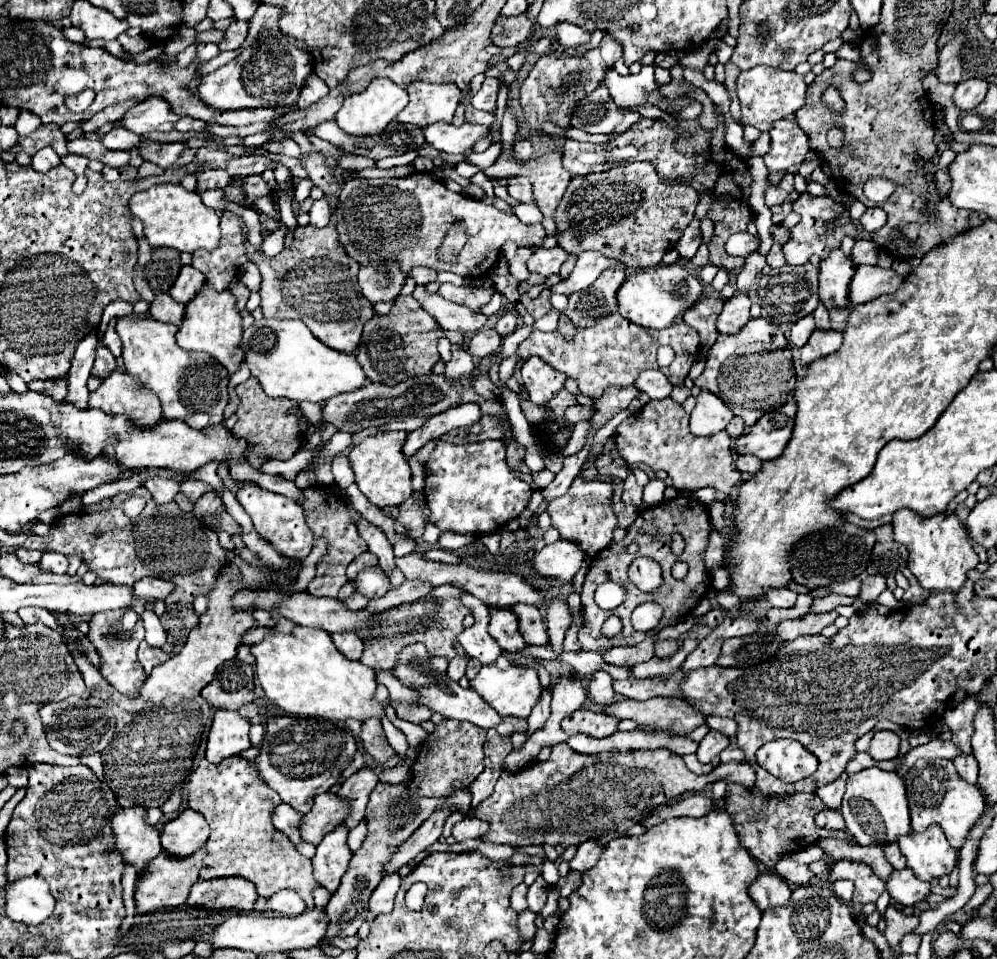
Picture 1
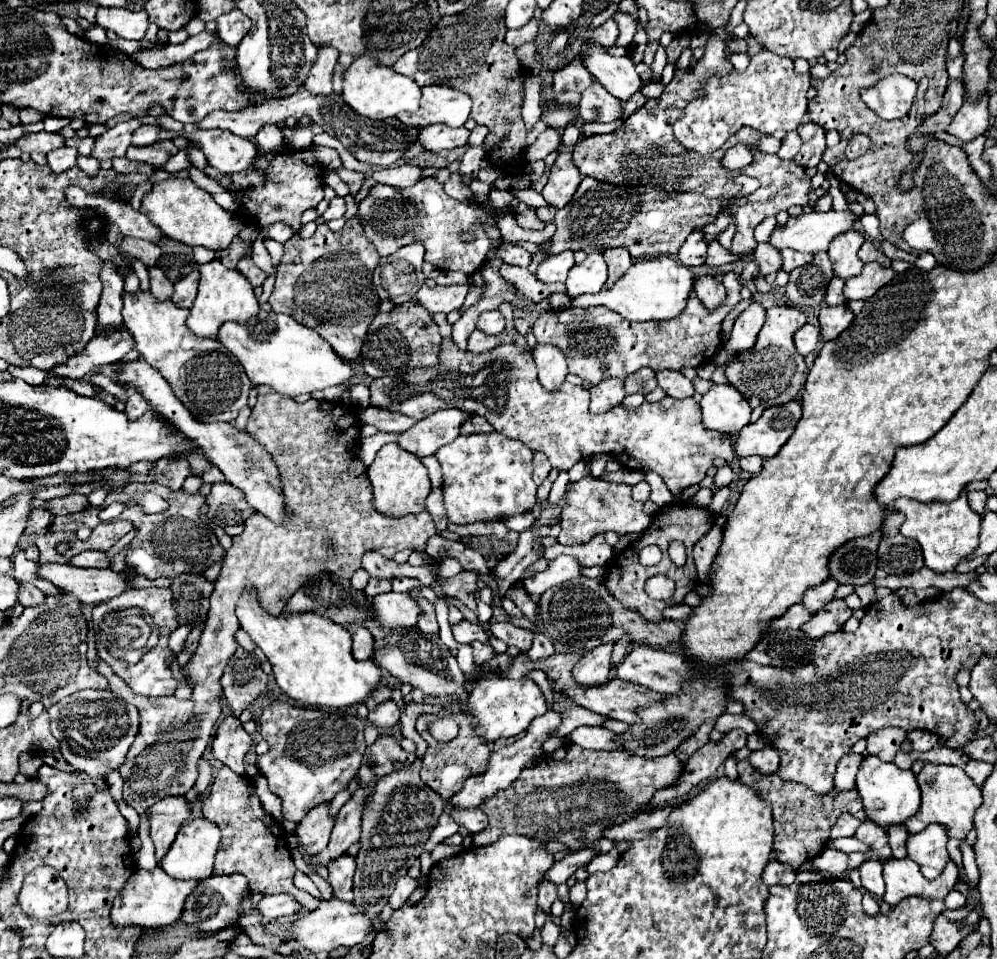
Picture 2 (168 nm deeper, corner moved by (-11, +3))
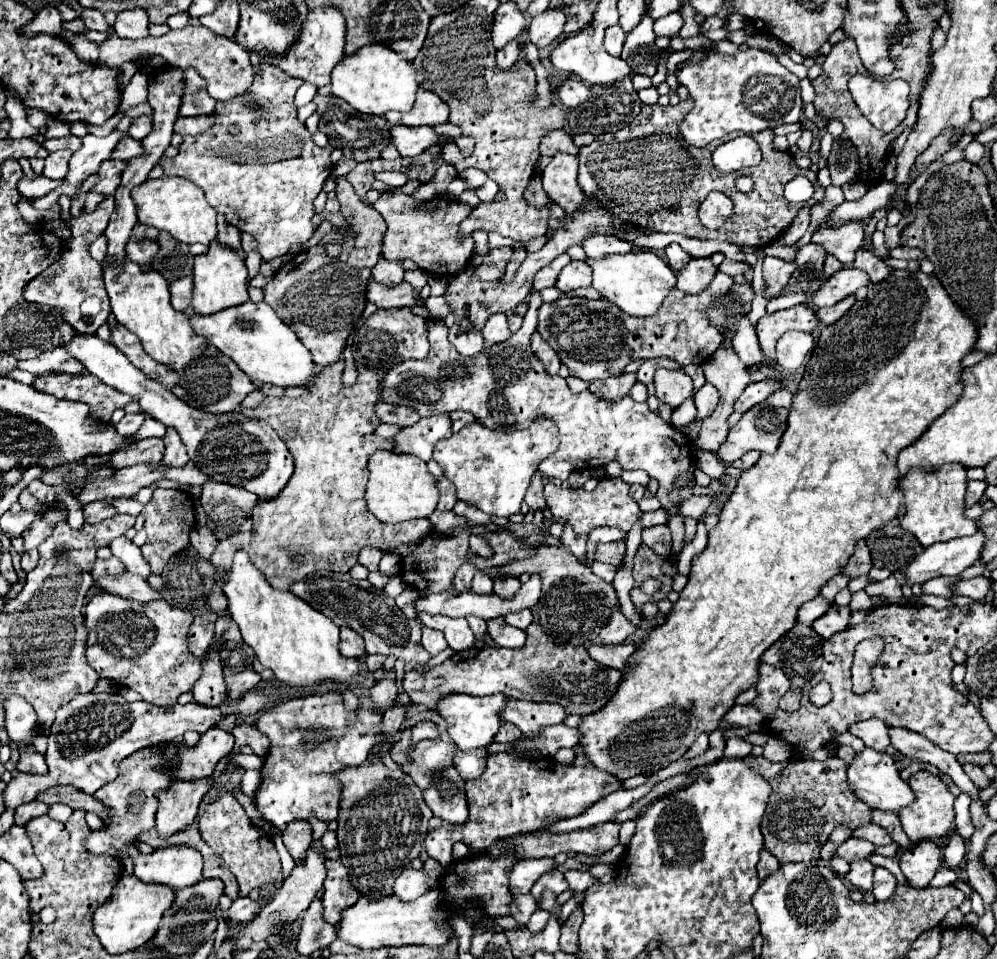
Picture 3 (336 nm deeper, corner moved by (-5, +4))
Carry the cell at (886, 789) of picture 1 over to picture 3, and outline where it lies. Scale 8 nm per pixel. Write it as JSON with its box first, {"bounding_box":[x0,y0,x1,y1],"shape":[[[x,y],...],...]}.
{"bounding_box":[848,748,914,812],"shape":[[[864,748],[848,764],[848,784],[850,784],[850,790],[862,802],[866,802],[870,808],[878,808],[884,812],[898,812],[900,808],[908,806],[914,800],[914,792],[908,786],[908,782],[900,778],[892,756],[888,756],[886,752],[874,752],[872,748]]]}

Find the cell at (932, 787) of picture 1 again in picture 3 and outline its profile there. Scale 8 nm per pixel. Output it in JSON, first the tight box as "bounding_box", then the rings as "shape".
{"bounding_box":[898,770,954,844],"shape":[[[920,770],[912,774],[908,784],[914,790],[914,802],[898,812],[898,818],[900,818],[900,824],[906,836],[916,844],[920,840],[934,840],[934,838],[948,834],[954,824],[954,808],[952,808],[954,796],[948,790],[948,786],[938,776],[930,774],[928,770]]]}

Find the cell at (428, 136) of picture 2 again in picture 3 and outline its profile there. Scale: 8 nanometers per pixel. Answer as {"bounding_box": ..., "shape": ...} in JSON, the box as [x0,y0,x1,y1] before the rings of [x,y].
{"bounding_box":[390,126,438,156],"shape":[[[390,126],[390,138],[400,156],[418,156],[426,148],[438,144],[438,134],[432,126],[422,128],[406,128],[406,126]]]}

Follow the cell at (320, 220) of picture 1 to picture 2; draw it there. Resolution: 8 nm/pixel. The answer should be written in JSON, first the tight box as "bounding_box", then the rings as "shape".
{"bounding_box":[324,197,346,219],"shape":[[[334,197],[332,201],[330,201],[330,205],[328,205],[328,209],[324,211],[324,219],[340,219],[340,217],[344,217],[344,211],[346,211],[346,203],[344,203],[344,197]]]}

